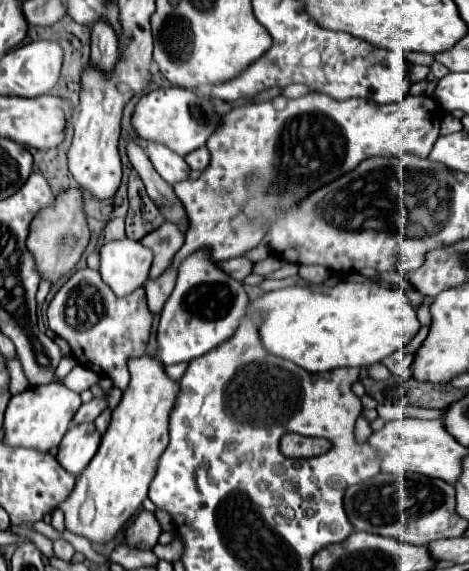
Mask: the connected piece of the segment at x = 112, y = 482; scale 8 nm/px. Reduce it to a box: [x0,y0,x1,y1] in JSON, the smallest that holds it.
[60,355,178,545]

